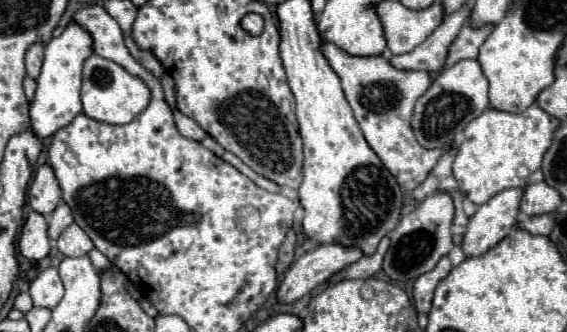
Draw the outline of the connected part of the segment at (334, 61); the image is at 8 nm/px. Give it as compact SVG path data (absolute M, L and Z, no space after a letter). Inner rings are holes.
M323 43L321 53L327 57L331 69L339 75L347 103L351 105L355 119L369 143L369 147L379 155L383 165L393 173L403 189L419 187L431 169L435 167L443 149L425 151L409 127L413 113L413 103L427 91L431 77L425 71L399 71L389 65L381 55L377 57L353 57L341 51L333 43Z

